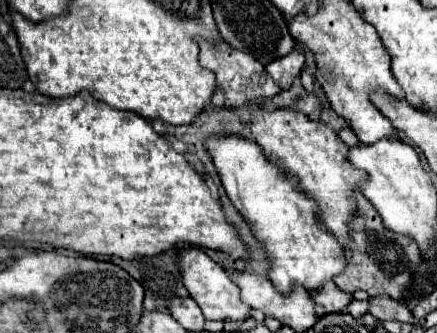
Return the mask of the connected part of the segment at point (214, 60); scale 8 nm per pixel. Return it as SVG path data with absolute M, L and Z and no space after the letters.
M195 37L195 41L199 43L199 63L201 67L209 69L215 73L217 85L211 97L211 103L217 107L241 107L245 103L259 103L263 99L271 99L275 93L279 93L277 83L273 83L273 79L269 79L269 73L265 71L265 67L261 63L257 63L257 59L253 59L253 55L245 55L243 51L237 51L233 47L229 47L225 41L217 41L211 43L203 37Z

